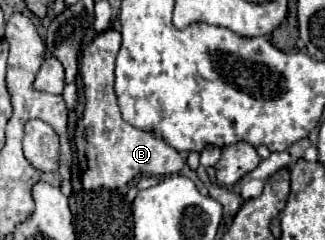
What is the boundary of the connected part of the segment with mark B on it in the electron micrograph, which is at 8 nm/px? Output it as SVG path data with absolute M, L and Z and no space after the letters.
M108 29L86 45L80 59L86 107L82 117L76 121L74 145L84 189L118 189L138 175L174 175L184 167L184 157L164 139L158 139L152 131L136 129L122 119L114 95L114 61L120 43L120 33L116 29Z

